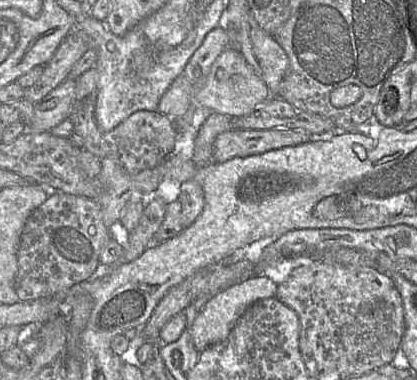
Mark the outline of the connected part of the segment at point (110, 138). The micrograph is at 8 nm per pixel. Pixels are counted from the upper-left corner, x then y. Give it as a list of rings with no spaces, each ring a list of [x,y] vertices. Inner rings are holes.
[[[95,67],[82,73],[76,79],[76,89],[68,119],[74,132],[83,138],[84,150],[100,159],[105,157],[118,160],[126,171],[132,174],[151,169],[162,163],[173,151],[177,128],[175,121],[158,111],[138,111],[110,131],[102,131],[95,120],[97,99],[97,77]]]

